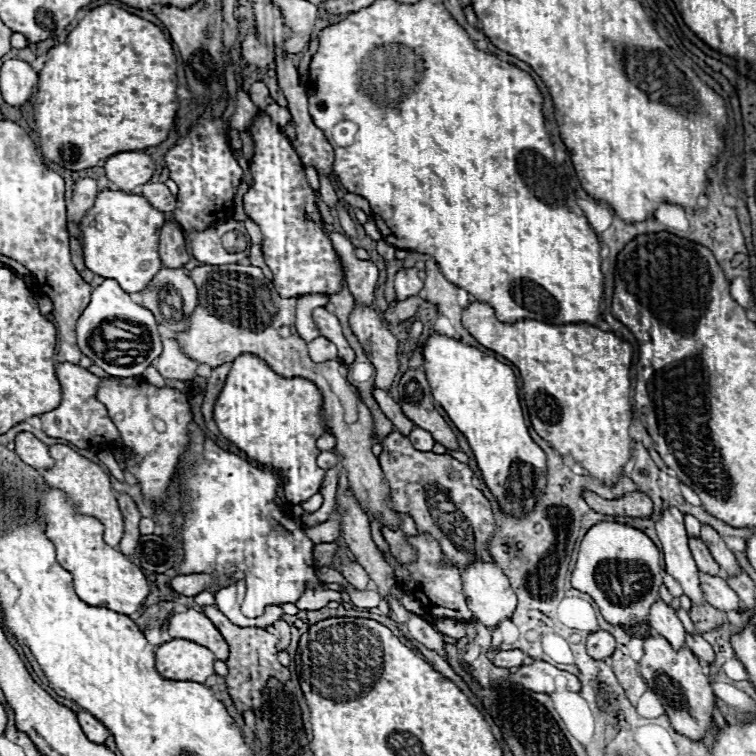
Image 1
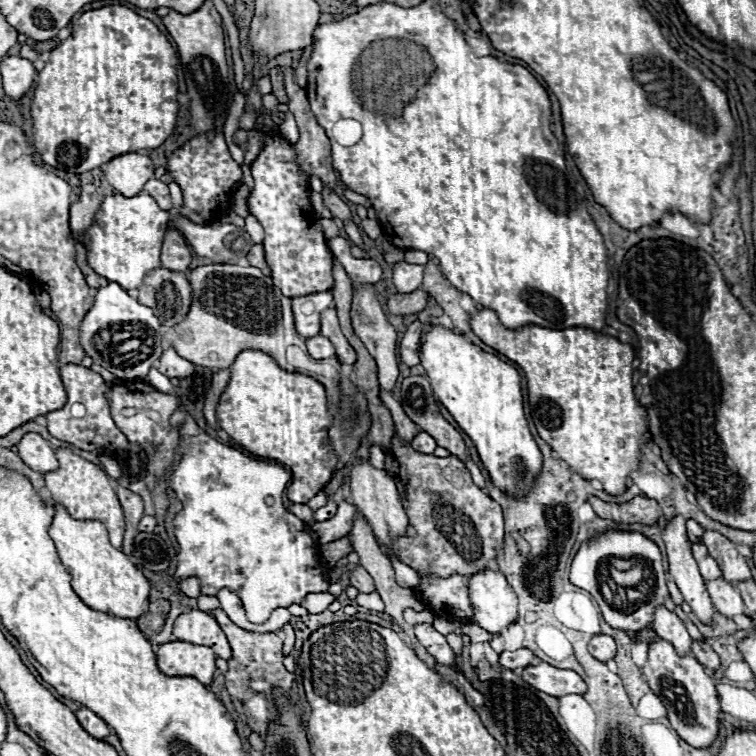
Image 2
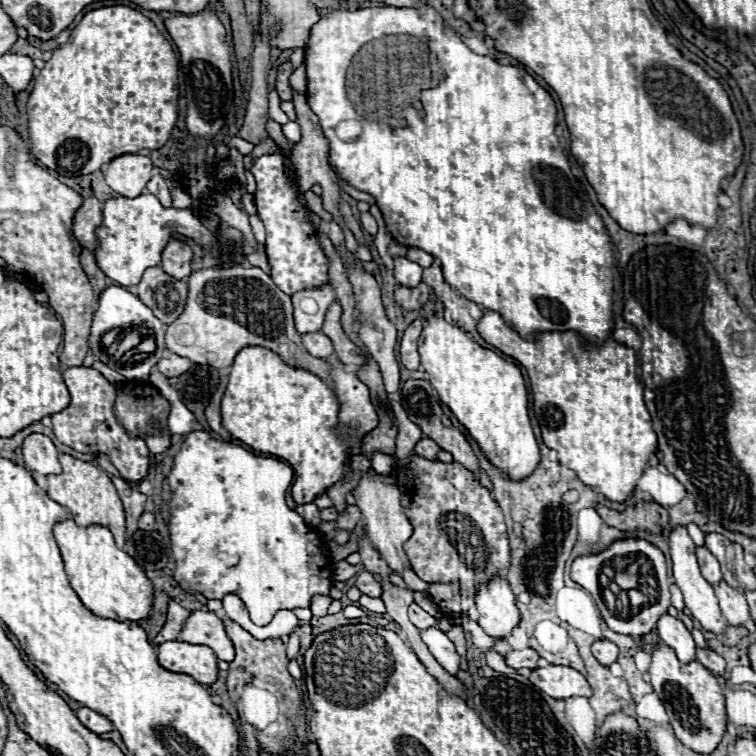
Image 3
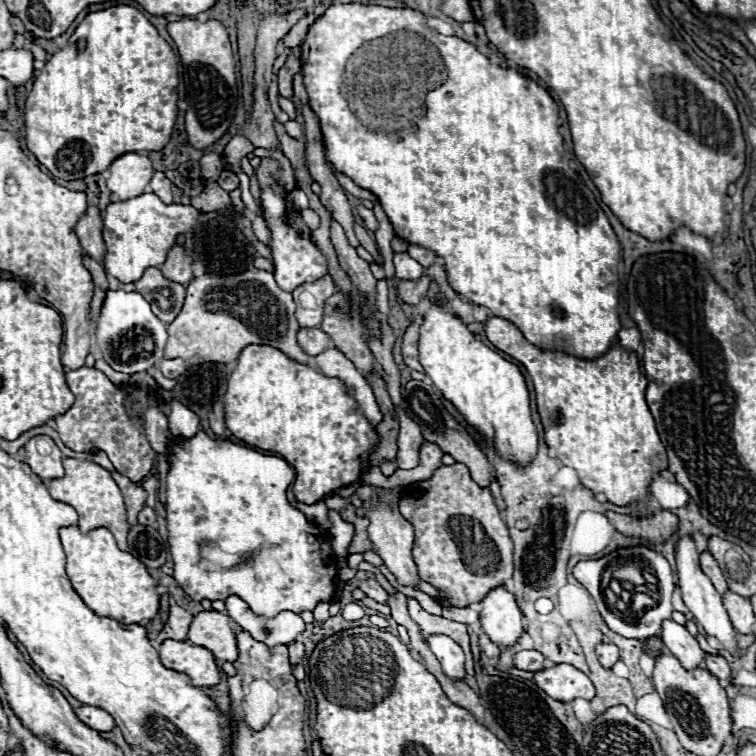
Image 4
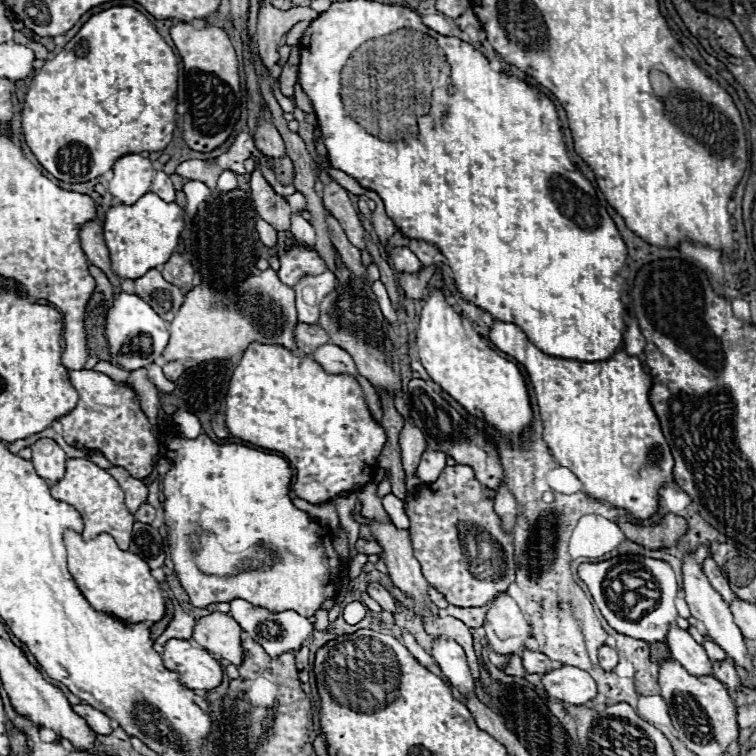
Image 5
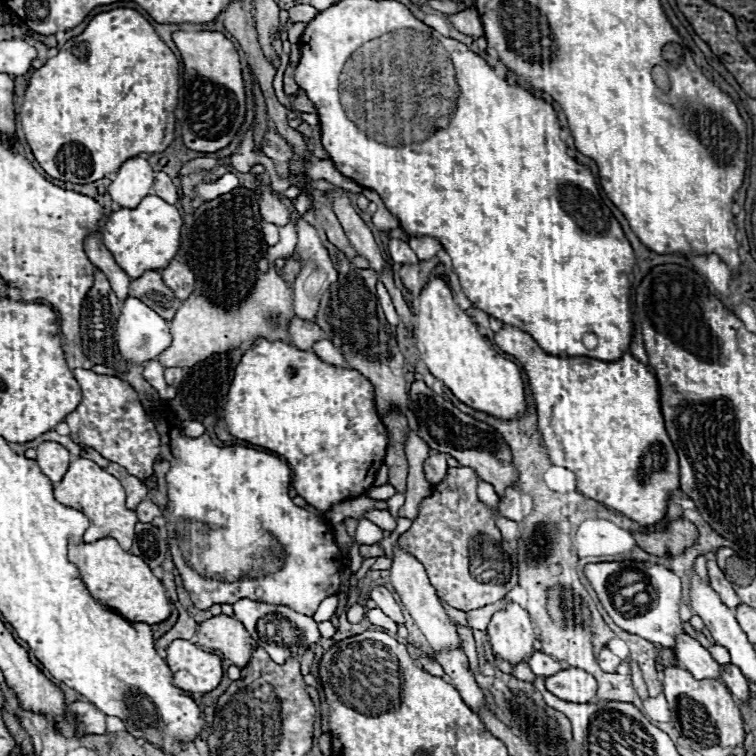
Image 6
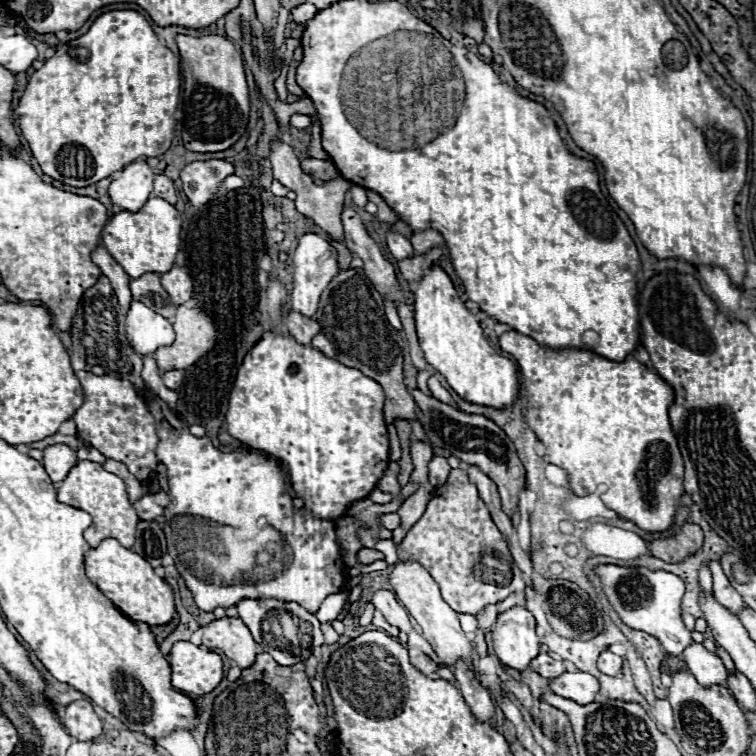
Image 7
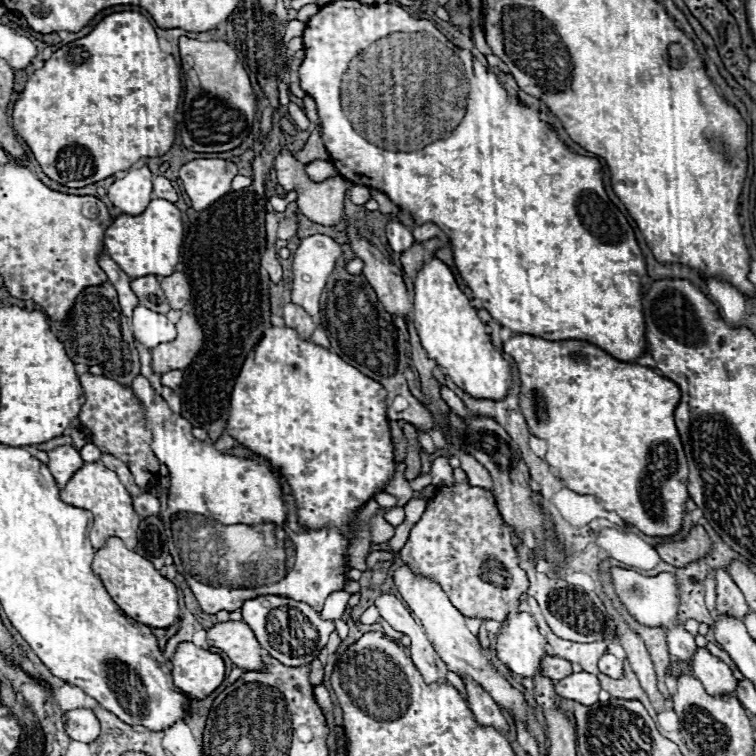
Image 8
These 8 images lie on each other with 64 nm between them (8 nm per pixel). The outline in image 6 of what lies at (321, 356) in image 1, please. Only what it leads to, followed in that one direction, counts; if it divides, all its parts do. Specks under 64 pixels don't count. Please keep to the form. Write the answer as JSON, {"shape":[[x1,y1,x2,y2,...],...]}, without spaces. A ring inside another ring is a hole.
{"shape":[[294,316,294,320,290,320,290,338,292,338,292,344,298,346,300,350,310,350,316,340,322,340,326,336,316,322]]}

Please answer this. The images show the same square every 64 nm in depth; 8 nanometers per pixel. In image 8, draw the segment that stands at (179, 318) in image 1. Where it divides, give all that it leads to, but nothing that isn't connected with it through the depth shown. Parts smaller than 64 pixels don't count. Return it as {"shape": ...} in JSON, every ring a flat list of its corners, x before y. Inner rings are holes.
{"shape":[[142,276,142,278,134,278,130,282,132,290,136,292,138,300,142,306,158,312,158,314,166,314,170,310,168,300,160,288,160,282,156,276]]}

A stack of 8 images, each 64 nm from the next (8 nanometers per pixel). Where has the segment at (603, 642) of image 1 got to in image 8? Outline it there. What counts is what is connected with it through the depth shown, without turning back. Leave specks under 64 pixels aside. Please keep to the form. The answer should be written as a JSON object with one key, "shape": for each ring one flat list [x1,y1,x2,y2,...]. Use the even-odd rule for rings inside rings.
{"shape":[[604,654,600,660,598,660,598,668,604,672,604,674,608,674,610,678,622,678,622,672,624,672,624,668,622,668,622,660,618,660,616,656,612,656,612,654]]}

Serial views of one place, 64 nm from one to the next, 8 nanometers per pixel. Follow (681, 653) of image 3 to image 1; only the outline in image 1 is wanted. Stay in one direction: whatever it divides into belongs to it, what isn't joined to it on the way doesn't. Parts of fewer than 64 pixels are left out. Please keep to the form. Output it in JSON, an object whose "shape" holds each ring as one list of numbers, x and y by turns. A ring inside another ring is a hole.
{"shape":[[658,600,652,608,650,608,650,616,648,616,648,624,652,626,652,630,660,636,664,636,674,648,684,648,686,646,686,630,680,622,680,618,676,616,674,608,666,606,662,600]]}

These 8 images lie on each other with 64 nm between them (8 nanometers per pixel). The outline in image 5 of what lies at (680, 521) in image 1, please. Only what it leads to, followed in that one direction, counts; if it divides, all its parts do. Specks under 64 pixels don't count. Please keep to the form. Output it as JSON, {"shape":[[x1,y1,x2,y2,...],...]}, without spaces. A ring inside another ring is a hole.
{"shape":[[690,554,690,556,684,558,682,574,684,574,684,598,686,598,688,606,690,606,692,616,698,618,698,620,706,626,708,636,710,636,720,648,724,648,724,652,728,654,728,658,730,658,734,664,738,664,738,666,742,666,744,670,752,672,752,670,754,670,752,654,748,652,748,648,746,648,746,644,744,644,744,636,742,636,742,632,740,632,740,628,738,628,738,626,734,624,734,620,732,620,730,606,728,606,728,604,722,600,722,596,710,586,710,582,708,582,708,578,704,576,702,568,696,564,694,554]]}

